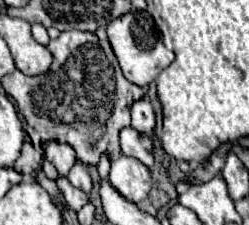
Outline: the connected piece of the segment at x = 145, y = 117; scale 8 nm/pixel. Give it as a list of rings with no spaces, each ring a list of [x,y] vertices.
[[[143,98],[131,106],[131,128],[151,136],[155,130],[155,112],[149,98]]]

